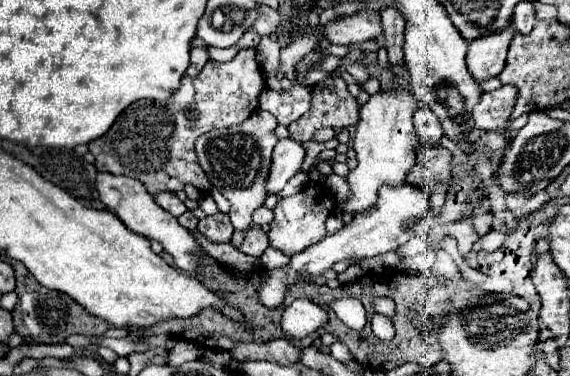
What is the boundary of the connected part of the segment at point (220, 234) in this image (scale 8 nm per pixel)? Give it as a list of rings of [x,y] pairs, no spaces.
[[[217,212],[213,216],[205,216],[199,220],[197,230],[211,242],[229,242],[233,234],[233,226],[229,222],[229,216],[223,212]]]

